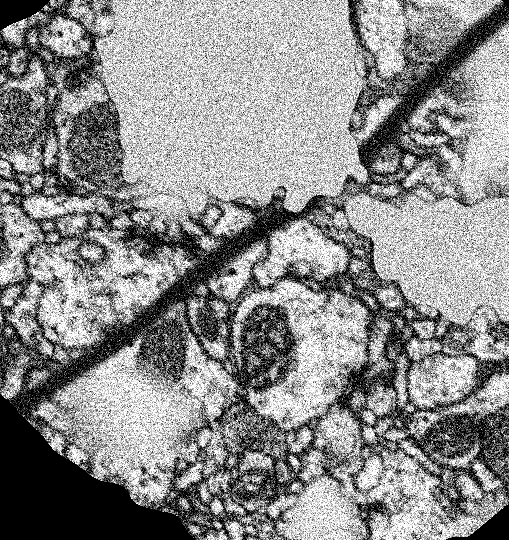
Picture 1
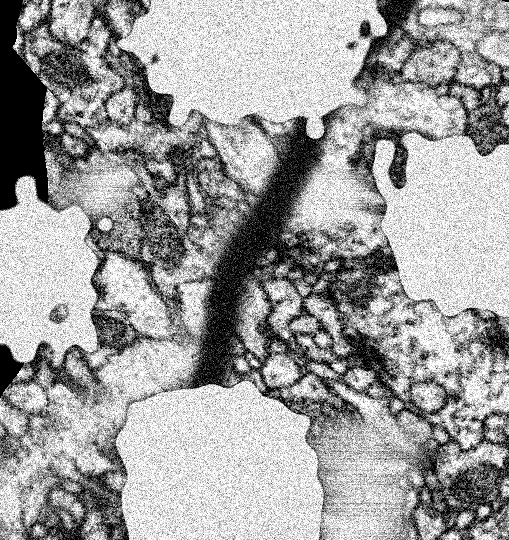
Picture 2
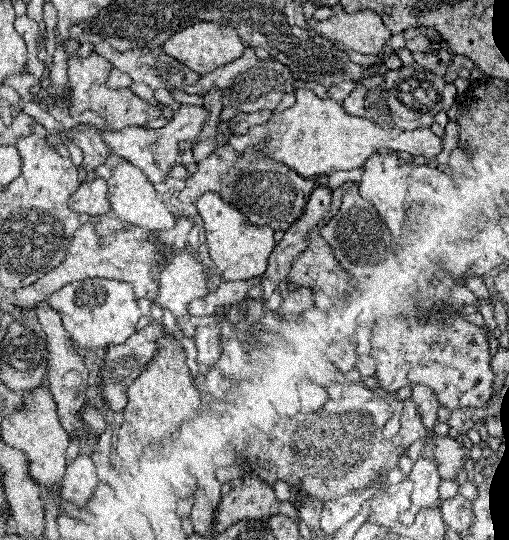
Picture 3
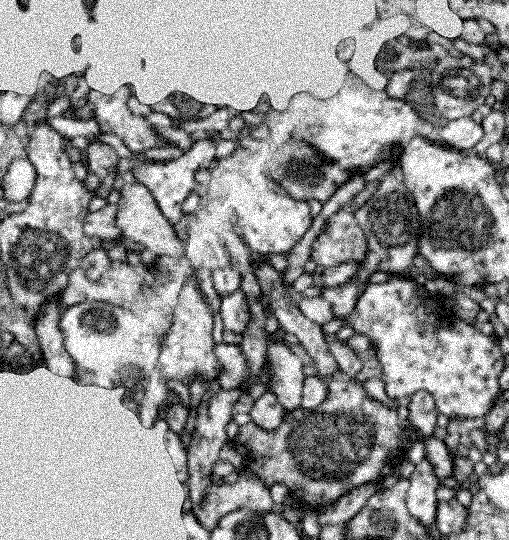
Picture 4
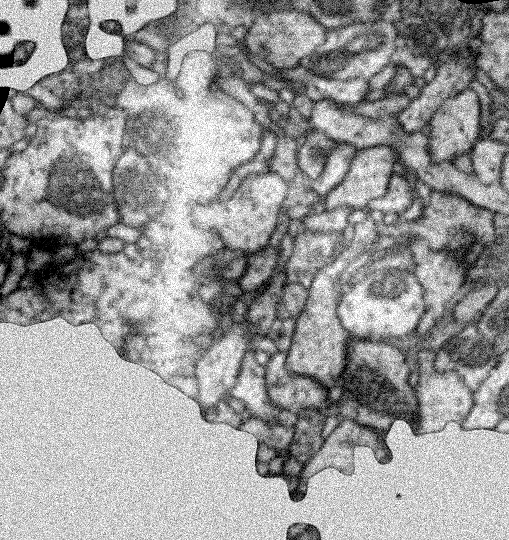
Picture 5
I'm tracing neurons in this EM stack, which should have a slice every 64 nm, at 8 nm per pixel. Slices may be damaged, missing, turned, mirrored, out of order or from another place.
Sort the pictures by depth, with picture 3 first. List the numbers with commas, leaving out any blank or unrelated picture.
3, 4, 5, 1, 2

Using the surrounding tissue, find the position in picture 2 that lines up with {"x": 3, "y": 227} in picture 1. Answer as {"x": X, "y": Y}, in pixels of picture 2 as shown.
{"x": 466, "y": 481}

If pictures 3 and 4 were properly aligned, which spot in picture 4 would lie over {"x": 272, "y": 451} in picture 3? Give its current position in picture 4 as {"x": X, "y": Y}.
{"x": 273, "y": 446}

